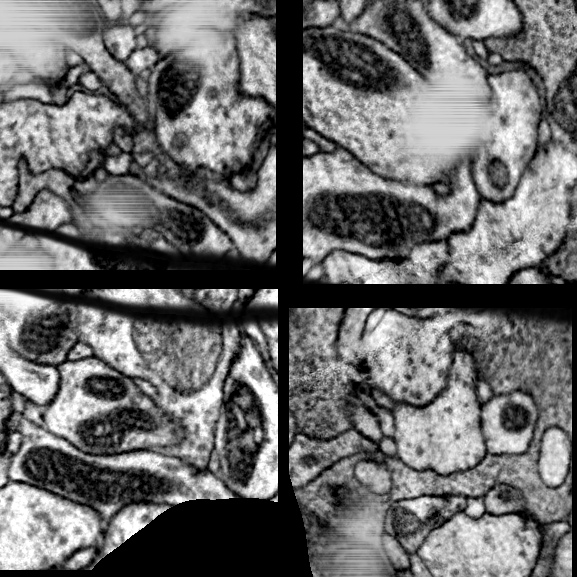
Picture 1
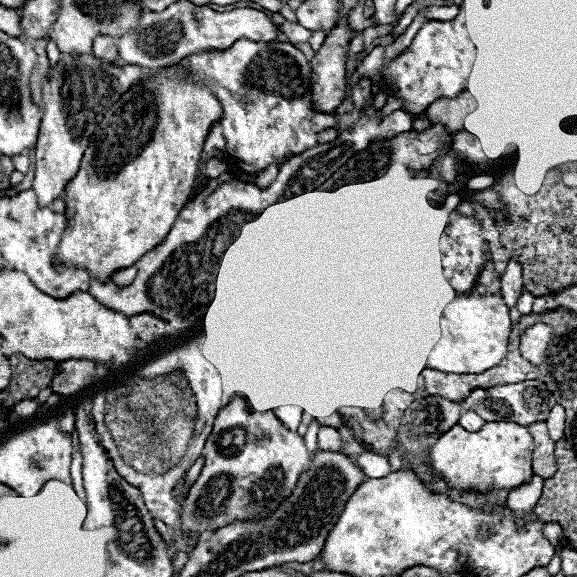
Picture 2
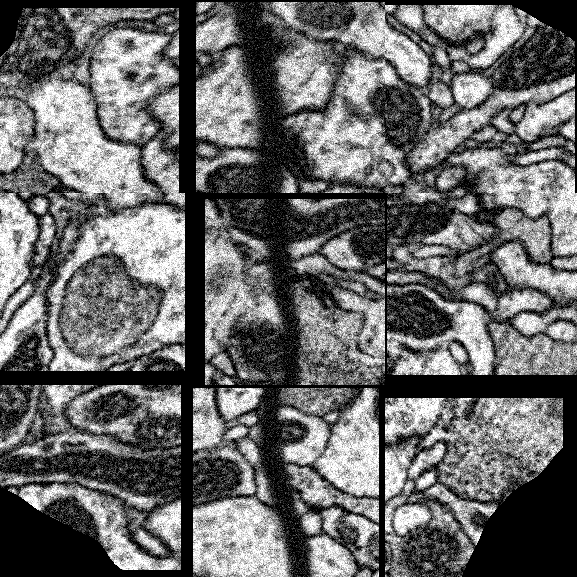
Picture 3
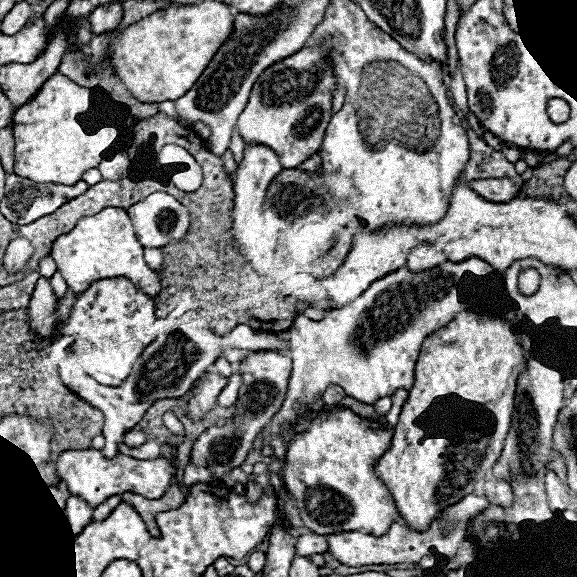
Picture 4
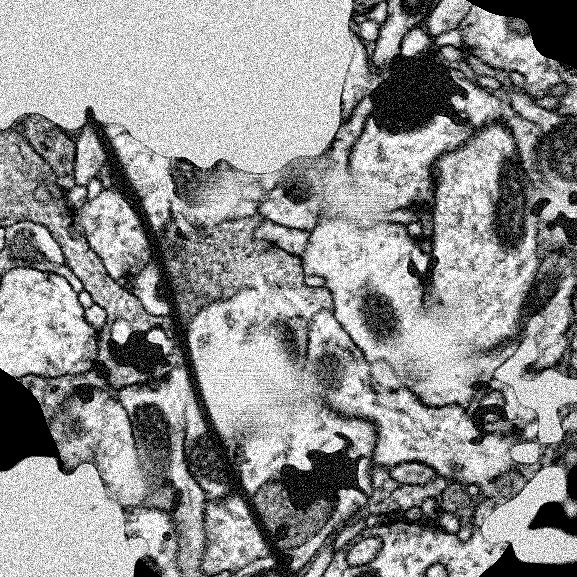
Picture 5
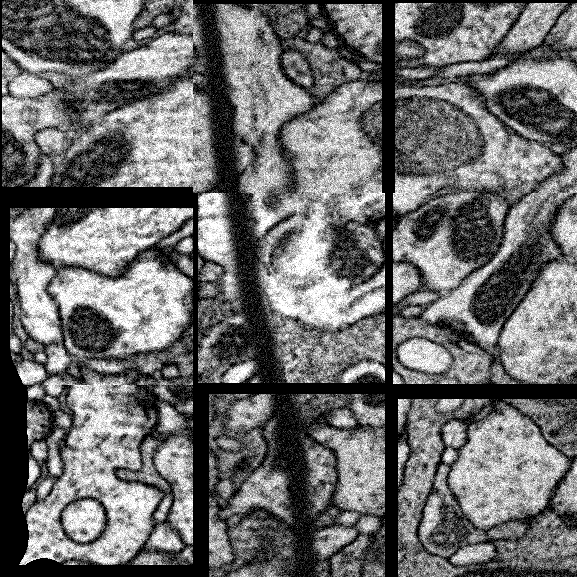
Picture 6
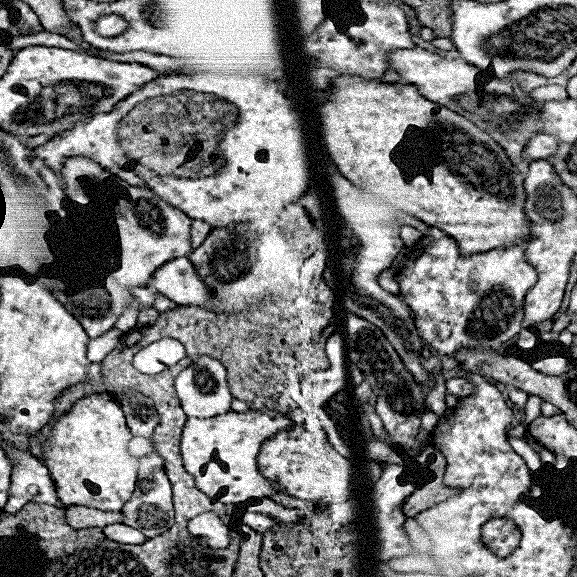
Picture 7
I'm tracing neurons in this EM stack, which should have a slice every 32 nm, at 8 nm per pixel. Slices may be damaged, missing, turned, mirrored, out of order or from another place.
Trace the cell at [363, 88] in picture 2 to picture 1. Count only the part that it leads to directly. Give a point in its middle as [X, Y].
[121, 137]

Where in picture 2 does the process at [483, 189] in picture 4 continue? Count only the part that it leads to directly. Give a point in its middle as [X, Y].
[72, 377]

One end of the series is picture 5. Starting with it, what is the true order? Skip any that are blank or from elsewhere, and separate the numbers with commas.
5, 6, 4, 1, 7, 3, 2

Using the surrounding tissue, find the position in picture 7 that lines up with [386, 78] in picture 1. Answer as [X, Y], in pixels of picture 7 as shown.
[448, 140]

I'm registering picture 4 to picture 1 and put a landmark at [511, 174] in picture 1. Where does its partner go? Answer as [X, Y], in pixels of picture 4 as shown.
[540, 274]

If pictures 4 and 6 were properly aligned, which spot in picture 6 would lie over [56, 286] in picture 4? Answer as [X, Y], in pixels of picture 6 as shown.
[342, 520]

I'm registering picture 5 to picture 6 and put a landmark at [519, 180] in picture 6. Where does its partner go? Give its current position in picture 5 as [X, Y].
[226, 529]

